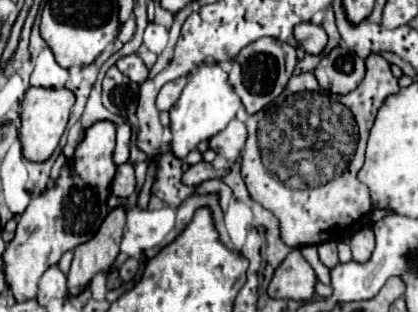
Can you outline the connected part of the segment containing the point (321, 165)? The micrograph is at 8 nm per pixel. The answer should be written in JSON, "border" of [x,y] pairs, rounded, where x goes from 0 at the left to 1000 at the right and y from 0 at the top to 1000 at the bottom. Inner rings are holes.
{"border":[[[885,173],[876,186],[876,250],[847,295],[804,308],[775,295],[746,231],[713,237],[699,244],[651,346],[636,346],[636,365],[615,362],[593,381],[593,449],[579,481],[579,571],[603,641],[670,705],[675,769],[694,795],[799,769],[890,673],[880,596],[871,596],[852,558],[866,538],[876,449],[900,365],[919,321],[947,295],[957,295],[957,269],[938,244],[933,205],[914,179]],[[837,372],[847,378],[856,455],[823,545],[823,410],[842,404]]]}

